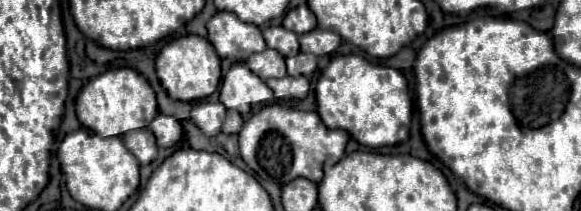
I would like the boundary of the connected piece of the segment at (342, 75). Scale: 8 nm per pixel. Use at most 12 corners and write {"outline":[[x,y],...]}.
{"outline":[[332,58],[318,114],[368,148],[410,132],[400,70]]}

